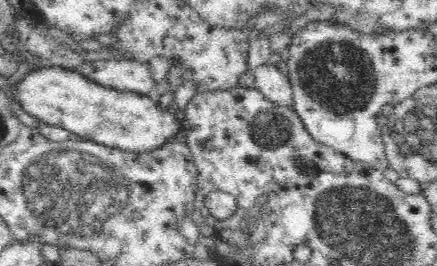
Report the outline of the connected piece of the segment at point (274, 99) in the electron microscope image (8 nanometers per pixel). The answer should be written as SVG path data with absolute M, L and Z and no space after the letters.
M270 63L259 66L251 74L253 86L274 105L293 107L293 91L285 69Z

